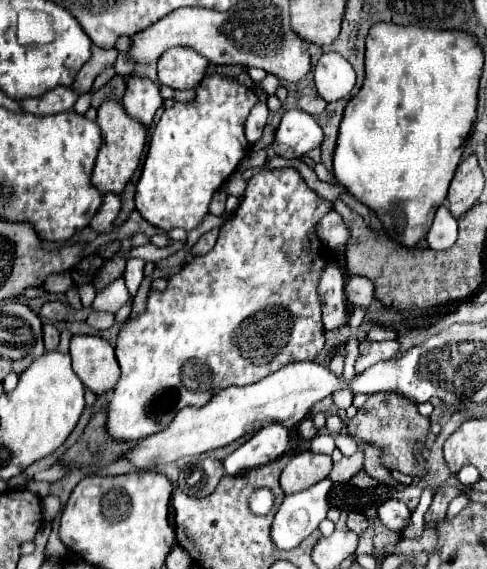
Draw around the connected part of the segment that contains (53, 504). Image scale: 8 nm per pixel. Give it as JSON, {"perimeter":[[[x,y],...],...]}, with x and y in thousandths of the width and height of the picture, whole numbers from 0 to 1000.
{"perimeter":[[[99,870],[86,877],[86,900],[94,916],[113,912],[125,896],[125,882],[119,873]]]}

